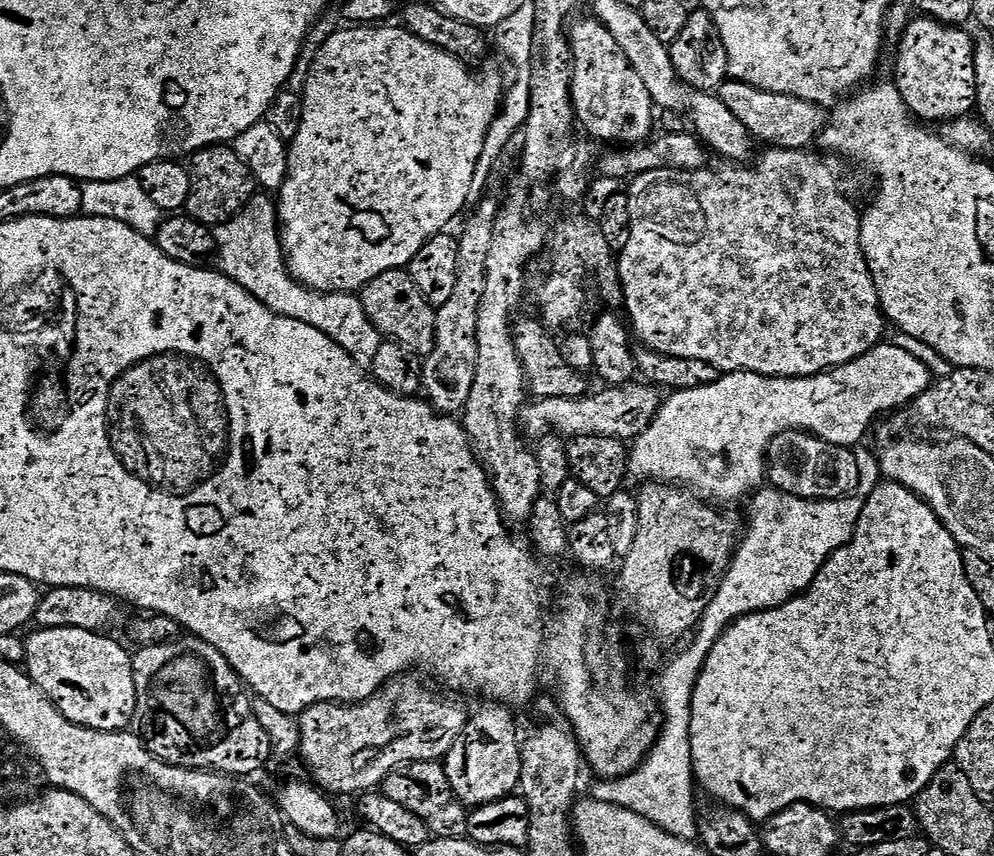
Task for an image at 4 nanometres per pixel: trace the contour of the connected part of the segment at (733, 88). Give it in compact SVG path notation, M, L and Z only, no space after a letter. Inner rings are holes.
M731 78L724 81L718 90L719 98L726 102L730 112L746 126L757 141L765 140L765 145L774 148L811 149L819 141L820 133L828 127L830 116L821 105L806 102L790 94L774 94L758 86L752 86L741 80Z

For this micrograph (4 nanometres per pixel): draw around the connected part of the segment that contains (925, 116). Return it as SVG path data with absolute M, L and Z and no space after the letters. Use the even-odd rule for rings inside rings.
M931 18L919 19L909 19L898 41L896 89L917 121L943 122L969 115L976 107L976 45L973 37L968 37L963 27L940 24Z

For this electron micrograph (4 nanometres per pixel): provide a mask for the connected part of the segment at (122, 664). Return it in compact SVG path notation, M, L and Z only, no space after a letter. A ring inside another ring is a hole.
M36 628L28 634L23 661L27 674L42 686L50 702L54 702L70 722L107 732L125 731L133 723L136 687L132 656L118 641L112 640L116 638L77 628Z

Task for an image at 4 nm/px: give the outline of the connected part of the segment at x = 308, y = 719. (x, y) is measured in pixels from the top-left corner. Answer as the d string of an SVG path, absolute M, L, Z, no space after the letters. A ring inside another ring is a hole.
M401 674L395 676L394 679L389 680L380 691L371 696L369 700L358 700L355 704L315 704L310 706L304 712L299 713L300 722L300 750L298 753L299 759L304 759L306 767L312 771L311 779L325 793L333 794L332 792L341 792L342 795L348 796L351 792L355 794L363 794L379 789L384 783L392 769L400 767L401 764L413 764L414 762L430 762L431 760L443 761L444 757L448 755L450 746L454 746L454 742L458 742L458 738L462 734L462 730L468 725L470 716L469 713L464 713L464 708L456 700L439 700L422 681L416 677L416 674Z

